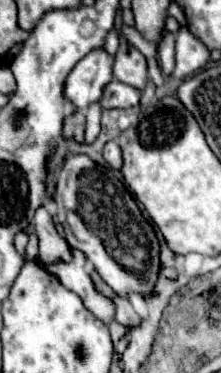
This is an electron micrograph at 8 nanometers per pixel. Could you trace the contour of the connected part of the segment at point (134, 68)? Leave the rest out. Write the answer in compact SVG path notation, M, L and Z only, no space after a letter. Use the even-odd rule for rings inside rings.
M124 39L116 51L116 63L114 63L114 75L118 81L136 87L136 89L144 89L146 87L146 79L148 79L148 71L146 71L146 59L144 55L128 45Z

